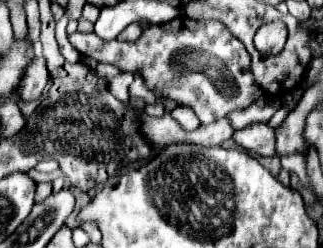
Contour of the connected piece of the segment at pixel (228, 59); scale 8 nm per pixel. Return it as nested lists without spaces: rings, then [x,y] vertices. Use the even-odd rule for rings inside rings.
[[[183,16],[165,24],[147,26],[135,42],[107,42],[101,40],[97,34],[81,32],[69,34],[69,42],[83,56],[119,66],[119,70],[123,72],[141,74],[149,90],[153,90],[161,98],[173,100],[179,106],[193,108],[201,124],[211,124],[219,118],[225,118],[233,110],[243,110],[263,96],[263,90],[251,74],[251,58],[247,50],[221,22],[195,22]],[[181,50],[183,54],[185,50],[191,50],[191,62],[183,62],[183,70],[175,66]]]

